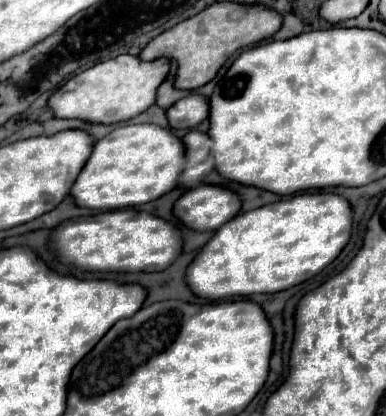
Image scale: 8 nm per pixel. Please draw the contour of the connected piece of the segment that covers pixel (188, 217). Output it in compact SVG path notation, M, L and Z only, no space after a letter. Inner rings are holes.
M202 184L188 190L176 204L174 214L192 230L218 230L232 220L242 208L242 200L236 192Z

